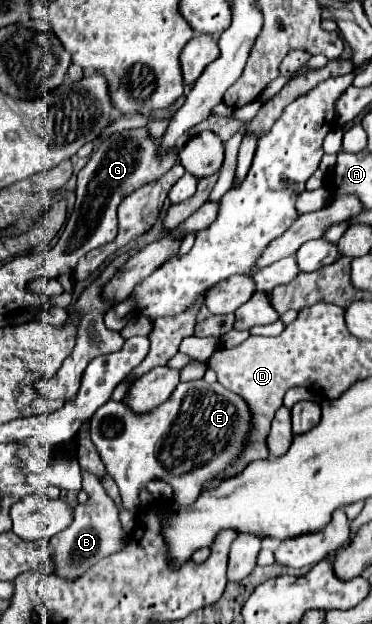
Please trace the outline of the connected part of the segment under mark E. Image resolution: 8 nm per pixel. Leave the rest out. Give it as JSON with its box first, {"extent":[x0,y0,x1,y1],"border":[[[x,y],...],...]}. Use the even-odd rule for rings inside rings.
{"extent":[90,381,250,513],"border":[[[206,381],[178,383],[176,391],[170,395],[166,403],[142,415],[128,409],[128,405],[124,405],[122,401],[110,399],[94,413],[92,425],[90,425],[92,443],[96,445],[108,475],[120,487],[124,509],[132,513],[138,513],[136,507],[140,507],[140,501],[138,501],[140,487],[144,487],[152,479],[162,479],[170,483],[174,489],[174,499],[182,507],[190,507],[200,495],[202,481],[216,477],[218,473],[222,473],[222,469],[228,469],[228,465],[232,465],[232,461],[242,451],[248,431],[250,431],[250,411],[248,411],[248,405],[242,401],[242,397],[238,397],[236,393],[230,393],[220,383],[210,385]]]}

